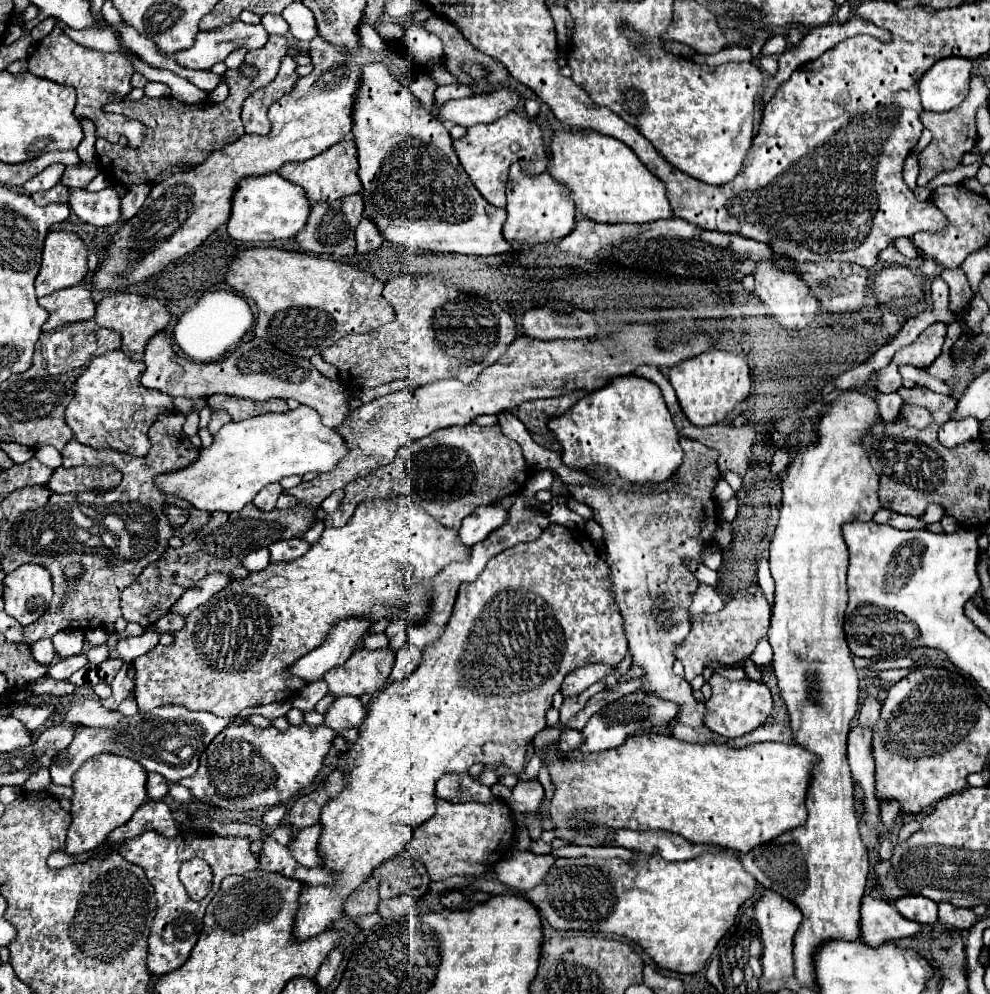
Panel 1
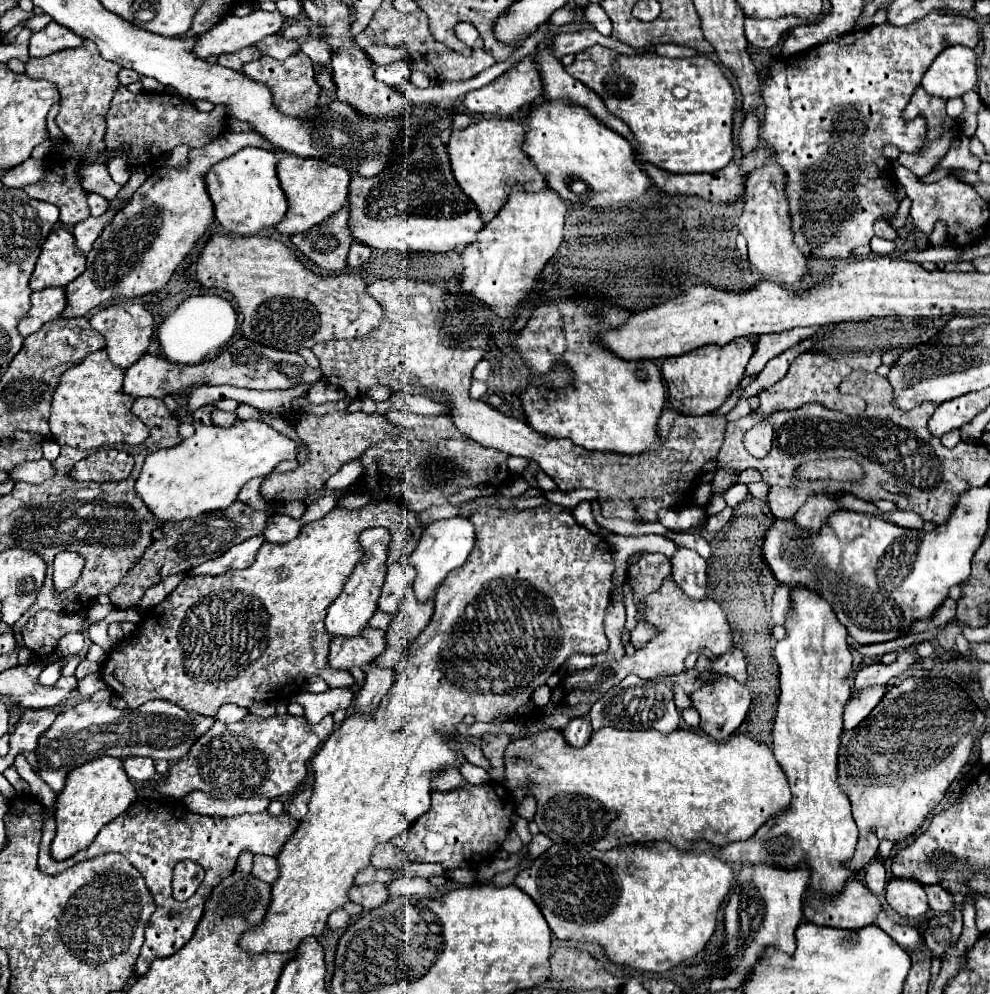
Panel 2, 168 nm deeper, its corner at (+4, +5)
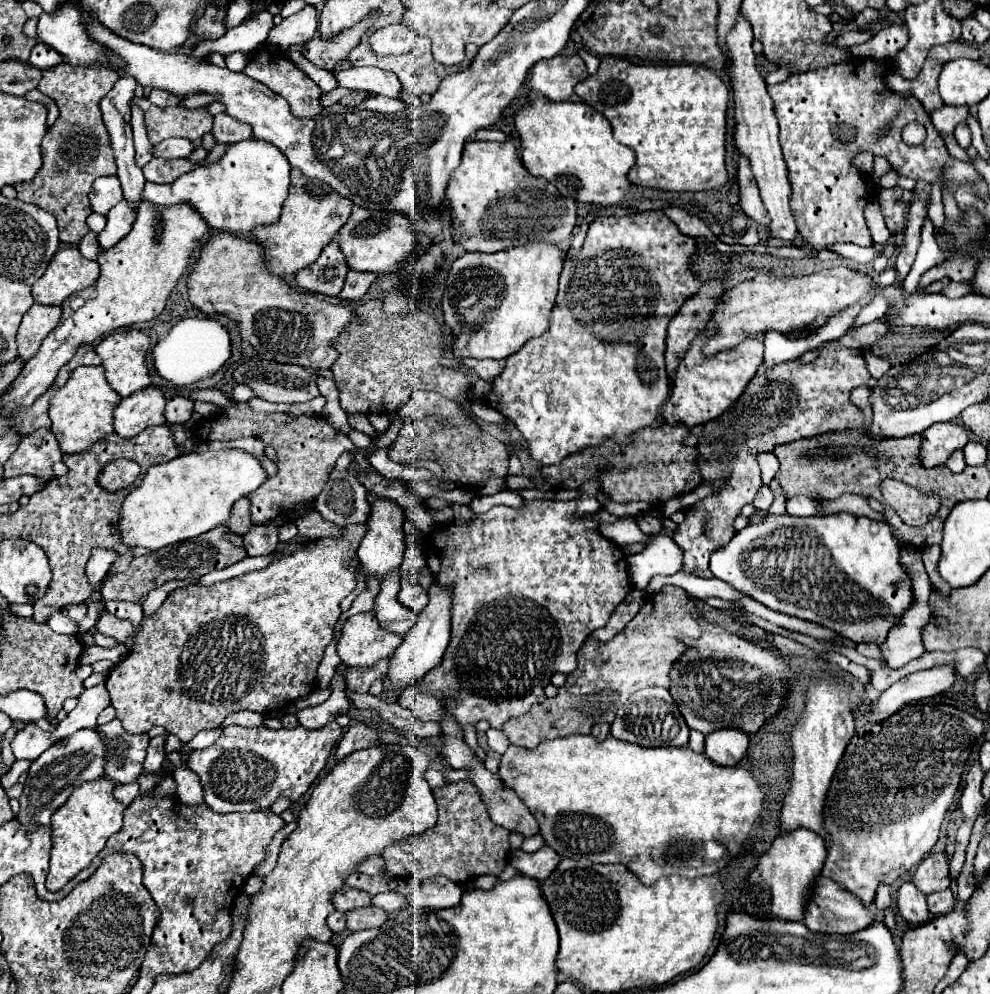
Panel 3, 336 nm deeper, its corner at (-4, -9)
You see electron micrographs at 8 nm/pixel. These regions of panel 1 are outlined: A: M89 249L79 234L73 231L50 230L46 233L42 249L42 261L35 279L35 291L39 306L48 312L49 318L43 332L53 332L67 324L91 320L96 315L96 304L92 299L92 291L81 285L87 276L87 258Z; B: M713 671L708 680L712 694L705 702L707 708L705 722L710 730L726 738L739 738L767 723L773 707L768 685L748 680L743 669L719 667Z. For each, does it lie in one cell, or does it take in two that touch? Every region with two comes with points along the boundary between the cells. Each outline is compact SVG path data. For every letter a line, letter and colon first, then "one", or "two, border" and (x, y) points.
A: two, border (80, 284), (69, 285), (37, 297)
B: two, border (714, 673), (719, 673), (734, 681), (746, 679)

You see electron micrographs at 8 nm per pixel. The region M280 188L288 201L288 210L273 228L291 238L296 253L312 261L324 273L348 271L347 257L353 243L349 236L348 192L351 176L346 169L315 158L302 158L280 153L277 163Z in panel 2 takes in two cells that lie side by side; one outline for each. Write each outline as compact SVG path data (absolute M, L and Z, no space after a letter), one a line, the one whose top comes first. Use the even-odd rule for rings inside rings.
M280 153L277 163L280 188L288 201L288 210L273 228L287 237L306 233L347 205L351 176L346 169L315 158L302 158Z
M349 204L312 230L291 237L296 253L312 261L324 273L348 271L347 257L353 243L349 236Z

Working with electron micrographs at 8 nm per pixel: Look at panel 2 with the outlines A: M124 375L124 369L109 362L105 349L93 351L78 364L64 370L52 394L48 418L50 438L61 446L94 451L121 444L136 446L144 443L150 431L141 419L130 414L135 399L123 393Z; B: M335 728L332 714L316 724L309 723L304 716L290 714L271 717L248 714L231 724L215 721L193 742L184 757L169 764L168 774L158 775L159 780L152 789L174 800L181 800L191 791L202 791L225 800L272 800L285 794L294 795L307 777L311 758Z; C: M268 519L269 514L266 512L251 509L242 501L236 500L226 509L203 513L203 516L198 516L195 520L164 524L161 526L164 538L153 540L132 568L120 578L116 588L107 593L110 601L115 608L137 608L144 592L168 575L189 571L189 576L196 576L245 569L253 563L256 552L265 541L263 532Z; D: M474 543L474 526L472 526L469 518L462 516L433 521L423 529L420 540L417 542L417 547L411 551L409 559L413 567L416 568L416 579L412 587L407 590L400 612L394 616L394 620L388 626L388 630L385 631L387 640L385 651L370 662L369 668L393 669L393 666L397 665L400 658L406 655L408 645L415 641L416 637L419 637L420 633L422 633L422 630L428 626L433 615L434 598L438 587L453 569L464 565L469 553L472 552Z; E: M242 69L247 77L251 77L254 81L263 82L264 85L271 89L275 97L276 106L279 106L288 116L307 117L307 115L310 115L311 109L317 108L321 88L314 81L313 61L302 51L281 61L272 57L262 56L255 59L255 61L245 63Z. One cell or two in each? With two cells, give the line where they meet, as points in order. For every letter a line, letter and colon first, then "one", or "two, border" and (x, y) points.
A: one
B: one
C: two, border (262, 533), (249, 536), (228, 548), (220, 556), (204, 561), (190, 571)
D: two, border (412, 587), (414, 597), (420, 602), (433, 599)
E: one

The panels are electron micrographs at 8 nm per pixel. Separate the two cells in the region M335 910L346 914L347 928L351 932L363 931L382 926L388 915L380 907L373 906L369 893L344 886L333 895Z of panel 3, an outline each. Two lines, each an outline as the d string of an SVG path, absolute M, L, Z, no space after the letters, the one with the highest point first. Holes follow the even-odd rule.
M344 886L344 889L334 894L332 902L334 902L335 910L345 914L347 911L373 906L369 893L348 886Z
M377 906L355 909L354 911L347 911L346 913L347 928L351 932L378 928L386 922L387 918L387 913Z

